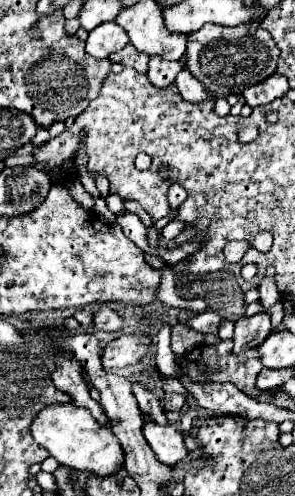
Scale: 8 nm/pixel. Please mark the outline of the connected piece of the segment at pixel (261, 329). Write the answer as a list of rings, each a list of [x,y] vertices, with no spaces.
[[[257,313],[253,317],[241,317],[235,323],[235,335],[233,335],[233,353],[241,353],[245,349],[261,345],[271,329],[269,313]]]

